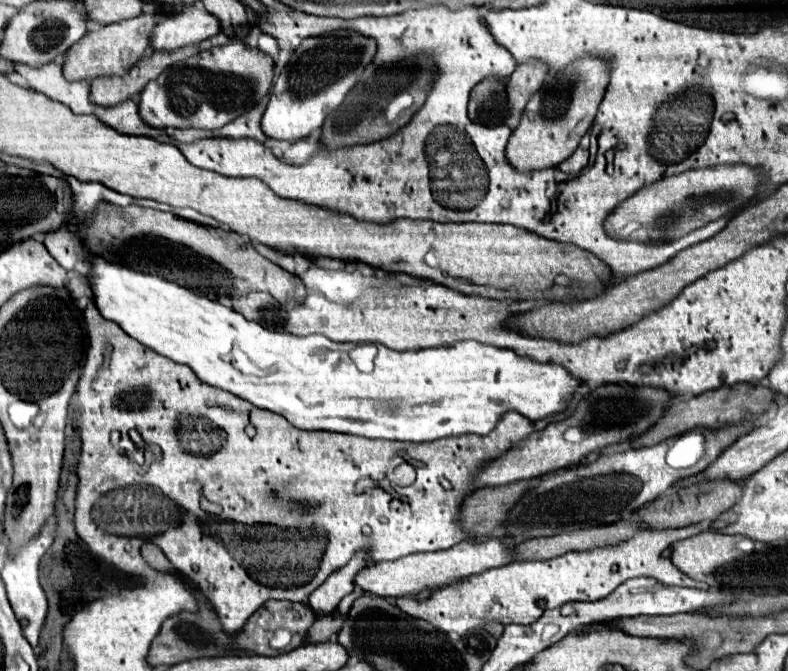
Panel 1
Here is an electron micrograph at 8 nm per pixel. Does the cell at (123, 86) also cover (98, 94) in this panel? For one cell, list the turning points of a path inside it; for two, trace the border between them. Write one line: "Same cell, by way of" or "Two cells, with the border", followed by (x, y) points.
Same cell, by way of (109, 90)

